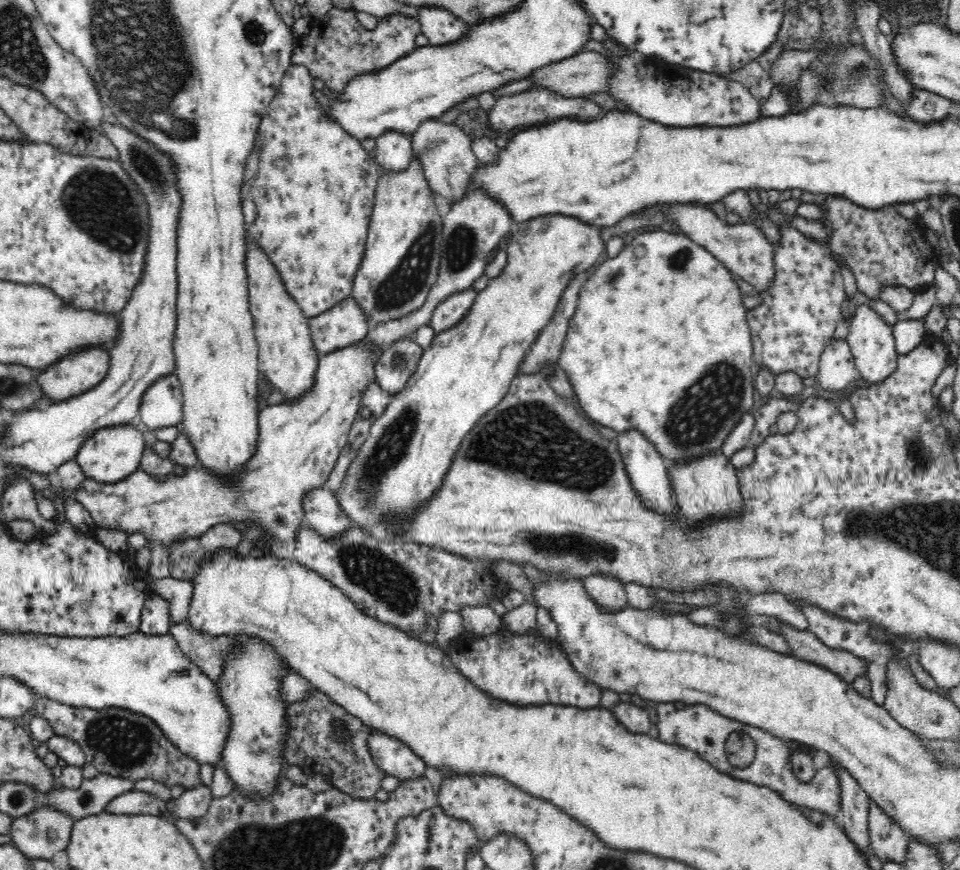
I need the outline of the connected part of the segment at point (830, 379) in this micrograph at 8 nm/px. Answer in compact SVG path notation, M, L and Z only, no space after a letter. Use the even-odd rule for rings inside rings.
M833 339L821 354L819 374L816 380L828 391L846 389L856 378L858 371L851 348L845 339Z

